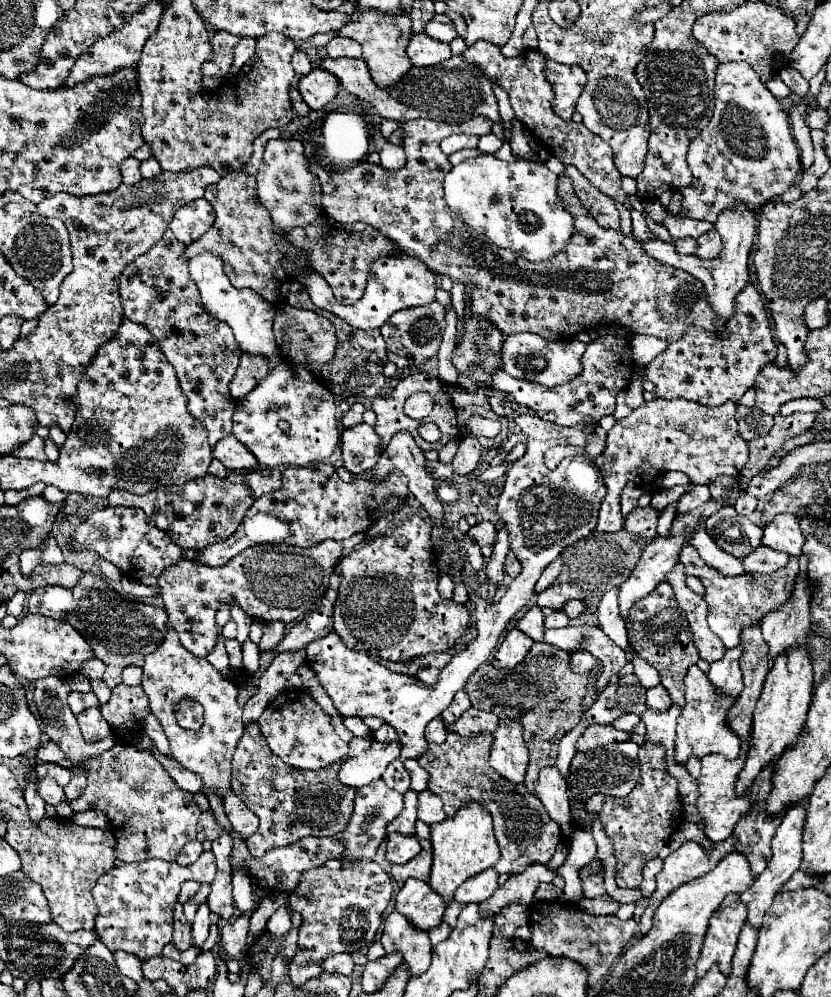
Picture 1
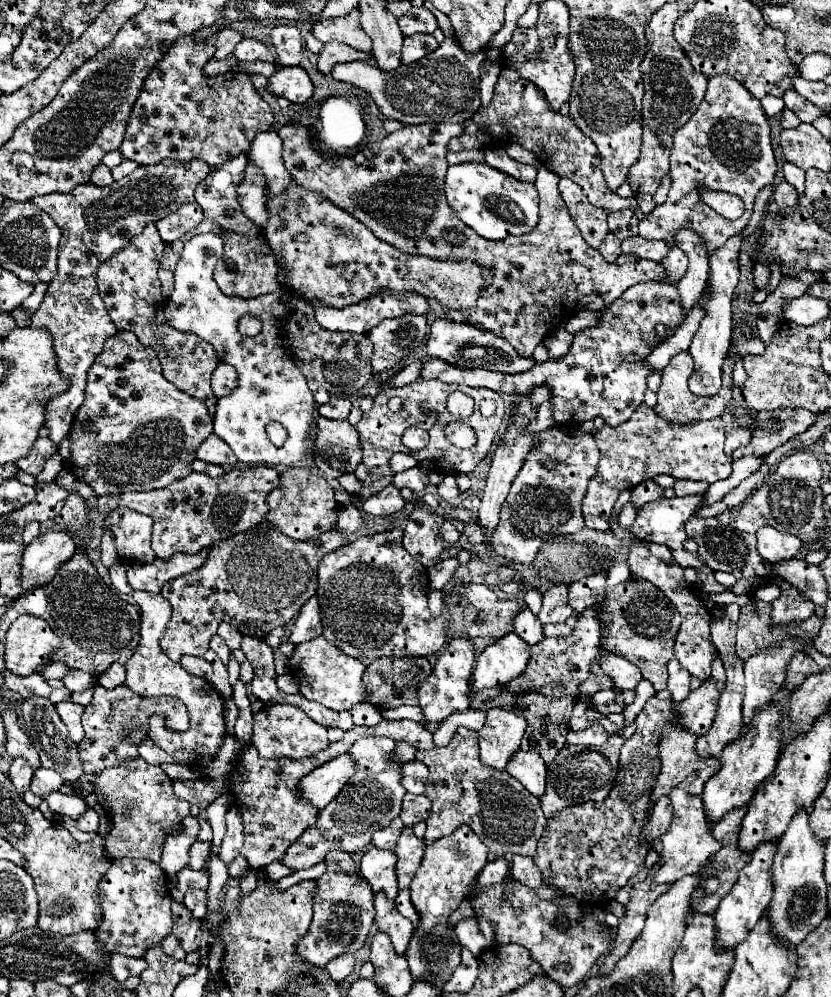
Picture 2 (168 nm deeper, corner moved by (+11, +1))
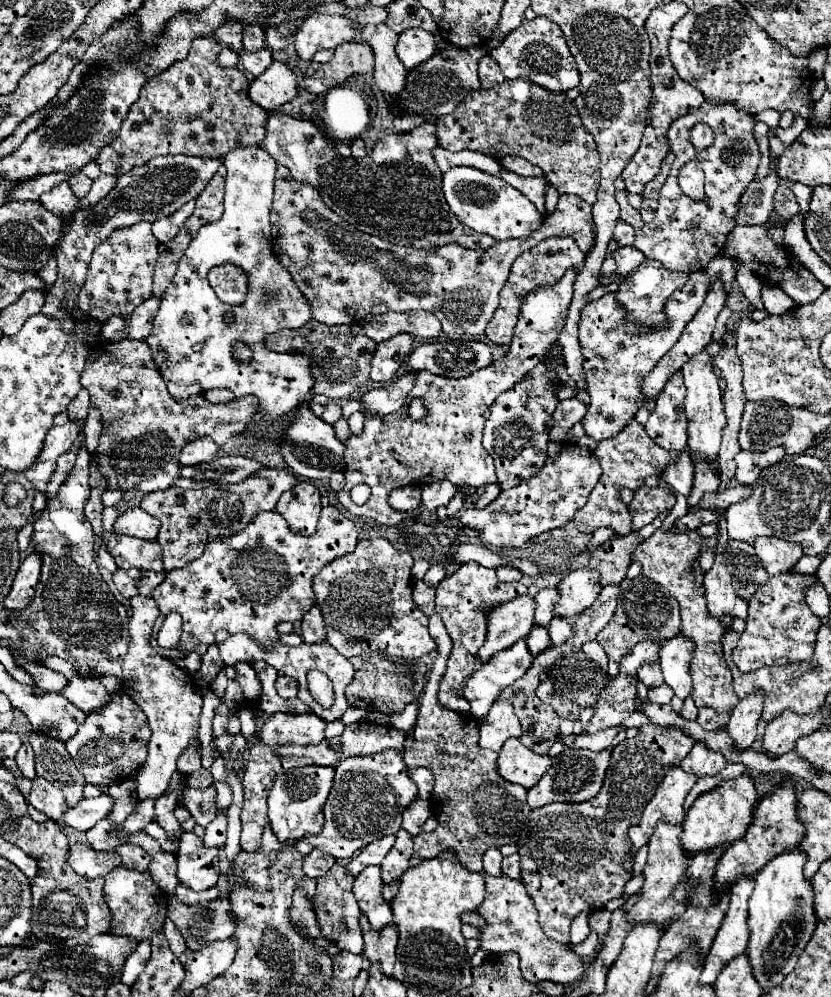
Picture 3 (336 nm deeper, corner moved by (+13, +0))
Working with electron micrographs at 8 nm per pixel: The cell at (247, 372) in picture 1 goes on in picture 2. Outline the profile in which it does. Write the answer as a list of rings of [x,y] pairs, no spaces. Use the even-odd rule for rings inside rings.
[[[219,363],[217,369],[215,369],[215,373],[213,373],[213,377],[211,377],[213,393],[215,393],[217,397],[229,395],[229,393],[235,389],[237,379],[239,379],[239,375],[235,373],[235,369],[231,369],[231,365]]]

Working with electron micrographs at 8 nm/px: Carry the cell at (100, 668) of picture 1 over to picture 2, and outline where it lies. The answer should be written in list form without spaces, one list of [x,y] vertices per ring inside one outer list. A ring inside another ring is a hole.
[[[57,661],[57,663],[49,663],[45,669],[43,669],[43,677],[45,679],[63,679],[67,673],[71,671],[71,667],[63,665],[63,661]]]

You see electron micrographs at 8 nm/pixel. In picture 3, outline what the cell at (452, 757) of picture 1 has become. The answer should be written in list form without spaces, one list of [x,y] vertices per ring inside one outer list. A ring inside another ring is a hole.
[[[437,614],[429,618],[429,632],[437,644],[437,660],[427,676],[427,686],[419,702],[419,714],[413,728],[413,740],[403,750],[406,771],[425,767],[435,774],[435,788],[431,802],[431,812],[439,820],[439,828],[429,834],[419,834],[413,838],[413,854],[409,864],[417,866],[429,860],[441,850],[453,850],[457,860],[473,872],[481,870],[481,858],[491,846],[517,844],[523,830],[523,820],[529,818],[531,808],[527,806],[527,790],[503,780],[497,770],[497,754],[491,750],[481,750],[477,746],[477,726],[475,718],[469,714],[457,714],[437,702],[439,682],[445,674],[445,662],[451,654],[451,638]]]

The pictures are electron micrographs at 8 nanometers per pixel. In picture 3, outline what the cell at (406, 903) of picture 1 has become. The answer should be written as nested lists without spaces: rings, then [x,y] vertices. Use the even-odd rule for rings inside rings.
[[[361,918],[361,932],[365,940],[363,954],[369,958],[369,962],[377,962],[381,966],[381,972],[389,978],[393,974],[395,966],[395,948],[397,948],[397,928],[391,924],[383,928],[381,932],[373,932],[369,928],[367,918]]]

